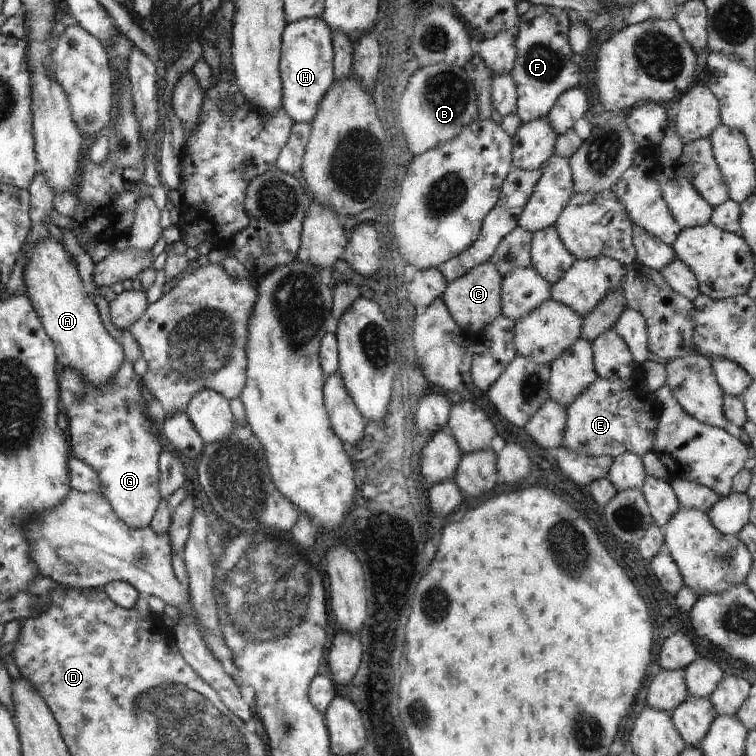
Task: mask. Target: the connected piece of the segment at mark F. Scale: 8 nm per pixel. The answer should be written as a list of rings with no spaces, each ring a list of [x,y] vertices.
[[[533,5],[521,15],[515,34],[515,65],[511,72],[517,88],[517,115],[523,123],[546,118],[561,94],[578,87],[580,66],[572,61],[574,53],[567,41],[571,27],[567,10]]]

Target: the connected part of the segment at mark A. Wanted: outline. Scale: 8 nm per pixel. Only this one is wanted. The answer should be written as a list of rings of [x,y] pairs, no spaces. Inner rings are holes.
[[[46,237],[37,245],[29,248],[23,264],[25,294],[31,300],[34,312],[40,317],[42,326],[46,334],[53,340],[57,361],[63,364],[63,368],[72,367],[76,369],[84,378],[85,383],[91,387],[105,387],[119,371],[124,353],[121,344],[116,342],[104,329],[98,307],[93,301],[93,297],[86,293],[84,280],[80,278],[77,271],[77,263],[65,246],[56,241],[53,237]]]

